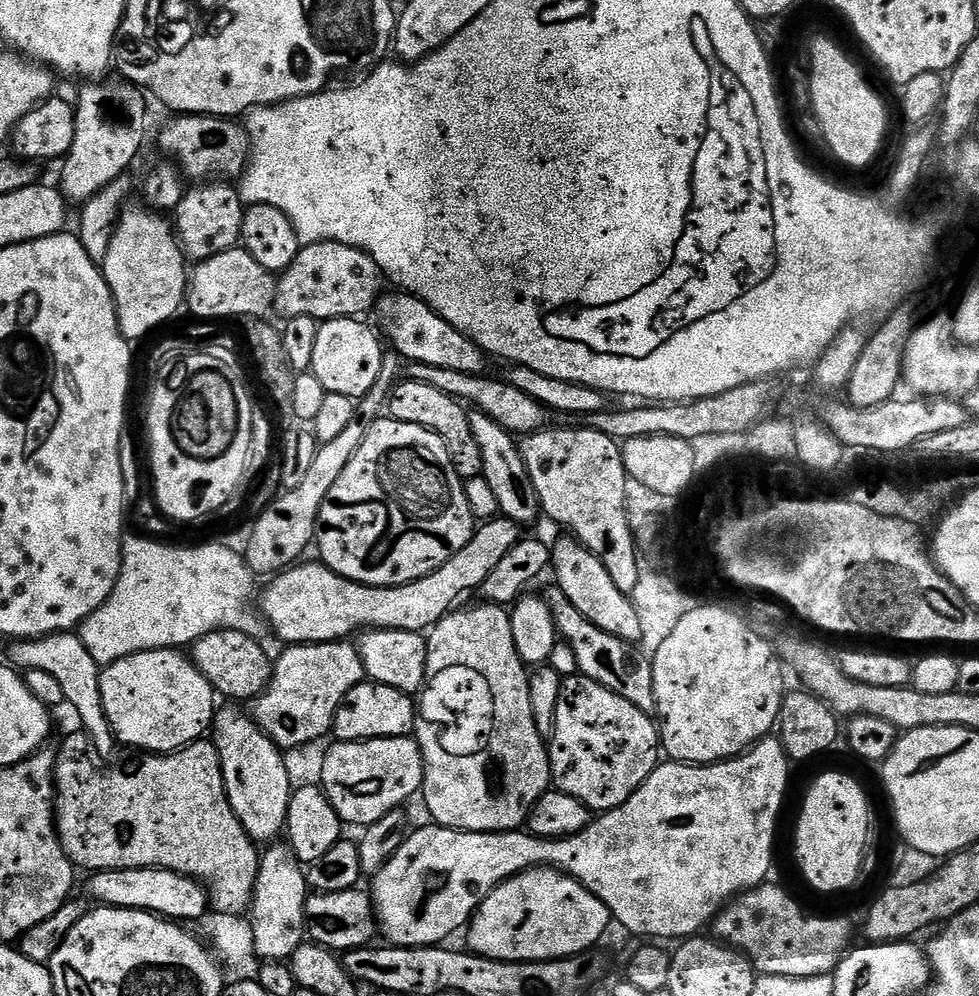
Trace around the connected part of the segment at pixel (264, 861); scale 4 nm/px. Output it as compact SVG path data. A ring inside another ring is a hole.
M287 842L269 843L260 853L258 878L254 882L250 905L250 923L254 932L253 950L261 961L287 961L294 950L305 943L304 907L309 895L308 877L300 859L294 854L292 845Z

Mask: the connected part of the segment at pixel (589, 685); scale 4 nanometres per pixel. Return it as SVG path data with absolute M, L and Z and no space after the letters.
M579 674L560 685L558 710L546 747L555 791L578 798L596 814L625 804L662 760L657 721L638 706L630 706L626 698Z

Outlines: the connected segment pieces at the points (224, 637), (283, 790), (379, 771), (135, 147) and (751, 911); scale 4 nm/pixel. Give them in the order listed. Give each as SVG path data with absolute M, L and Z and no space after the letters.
M221 630L206 634L191 645L190 659L221 697L229 696L232 699L229 701L232 702L240 702L236 700L252 702L263 692L272 677L273 661L270 656L268 660L264 646L261 641L241 632Z
M228 706L232 708L221 707L217 711L214 721L216 736L214 743L220 761L222 762L222 774L224 775L224 789L228 795L230 806L242 822L246 834L250 839L257 842L272 842L277 839L276 836L285 831L288 822L288 803L292 801L293 790L290 786L289 775L286 774L286 762L284 761L285 753L277 748L276 743L268 737L264 731L259 728L256 721L252 719L247 711L239 712L239 707Z
M412 736L382 738L381 740L346 740L331 745L322 766L320 784L324 797L334 806L345 825L367 826L378 822L386 814L397 811L412 795L419 793L424 786L424 759L420 744Z
M104 82L85 83L80 97L74 100L74 146L70 146L67 156L62 160L64 169L60 172L58 187L65 201L73 205L76 203L76 206L83 206L90 198L94 198L94 194L98 194L98 190L125 175L144 144L145 93L131 82L100 83Z
M772 883L749 888L729 900L715 918L715 939L747 956L760 976L801 980L835 973L853 943L851 922L840 916L807 916L778 885Z

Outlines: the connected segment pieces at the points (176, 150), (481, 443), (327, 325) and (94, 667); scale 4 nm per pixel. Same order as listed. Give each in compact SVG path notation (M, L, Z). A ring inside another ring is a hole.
M185 116L172 118L160 132L160 148L165 157L178 162L185 177L192 182L232 182L244 175L250 145L248 134L235 119L223 116Z
M475 410L469 411L468 421L470 430L474 430L478 450L482 450L482 475L486 482L490 482L490 490L494 490L498 498L500 516L521 526L534 523L536 516L541 515L540 499L536 497L534 482L530 482L530 474L524 465L524 453L513 433L498 426L494 418Z
M360 318L323 321L318 330L318 343L314 346L310 369L327 392L342 394L354 401L359 401L361 396L368 393L370 386L374 386L385 354L385 349L380 348L381 337L376 337L364 322Z
M75 631L55 632L52 636L42 636L38 640L17 640L11 645L8 656L17 669L46 670L62 686L65 701L76 711L80 719L79 727L86 733L95 755L99 758L110 757L115 748L116 740L112 737L113 721L106 718L106 710L102 706L102 690L100 689L101 665L90 658L90 650L80 640Z

